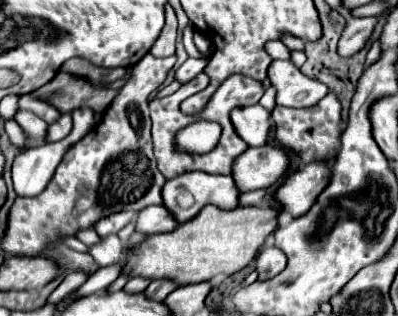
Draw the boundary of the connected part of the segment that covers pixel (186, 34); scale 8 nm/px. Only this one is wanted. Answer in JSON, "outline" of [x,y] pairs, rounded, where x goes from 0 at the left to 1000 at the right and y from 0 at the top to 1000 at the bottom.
{"outline":[[[475,76],[460,98],[460,142],[480,184],[515,184],[513,174],[503,171],[485,133],[485,111],[492,101],[492,89],[485,76]]]}

